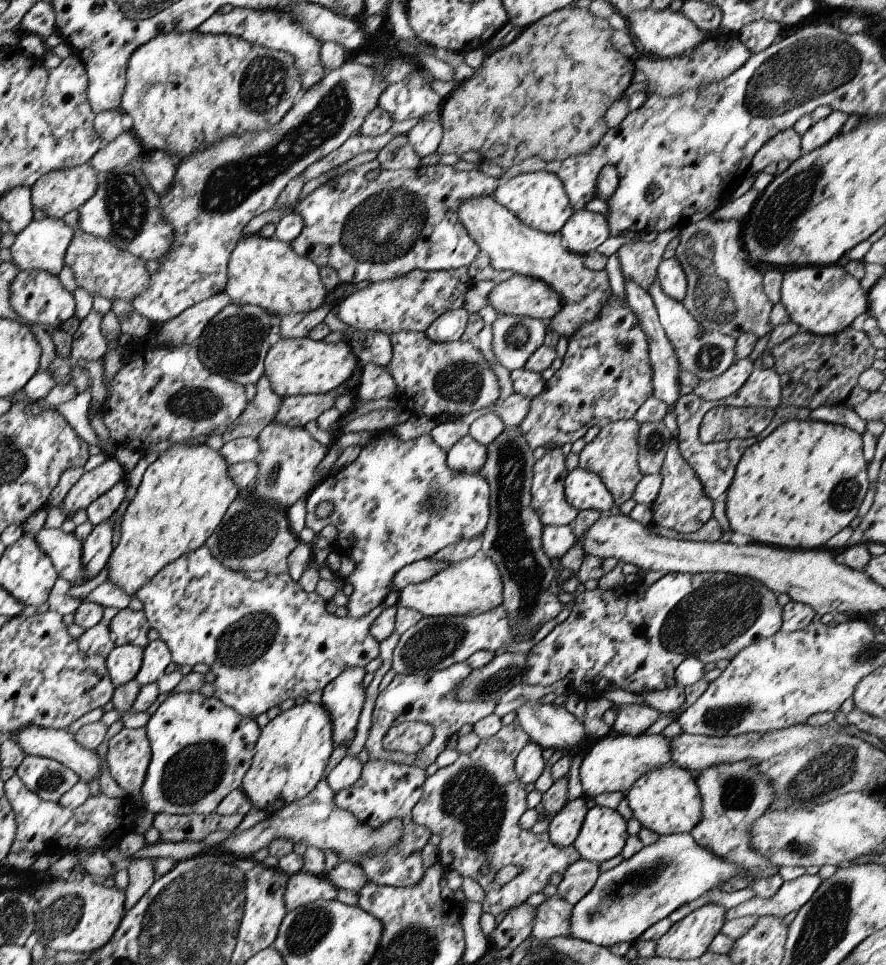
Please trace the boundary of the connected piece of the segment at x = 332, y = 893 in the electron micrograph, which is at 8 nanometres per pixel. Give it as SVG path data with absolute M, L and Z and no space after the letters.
M302 870L289 875L284 892L284 904L286 912L292 912L318 899L334 900L337 895L338 889L325 876L314 876Z

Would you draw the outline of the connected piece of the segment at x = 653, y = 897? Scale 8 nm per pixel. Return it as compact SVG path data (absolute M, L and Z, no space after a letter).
M690 833L660 835L654 844L644 846L612 870L600 873L594 888L572 908L570 936L609 949L615 944L633 944L645 930L669 917L682 904L700 898L704 892L720 890L736 876L748 878L748 889L762 898L772 898L784 884L780 873L762 878L748 874L738 864L718 858L698 846Z

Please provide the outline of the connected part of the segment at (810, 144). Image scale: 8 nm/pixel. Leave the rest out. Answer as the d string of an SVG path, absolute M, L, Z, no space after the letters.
M833 110L826 118L813 123L808 131L801 136L801 156L814 152L817 148L828 144L834 136L838 136L840 128L850 115L846 112Z

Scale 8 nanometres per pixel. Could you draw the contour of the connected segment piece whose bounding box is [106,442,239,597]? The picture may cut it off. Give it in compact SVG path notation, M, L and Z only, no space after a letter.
M183 442L174 443L150 464L134 499L128 502L120 524L120 541L109 558L106 580L134 597L162 568L200 548L238 496L239 488L228 476L228 468L219 450Z

